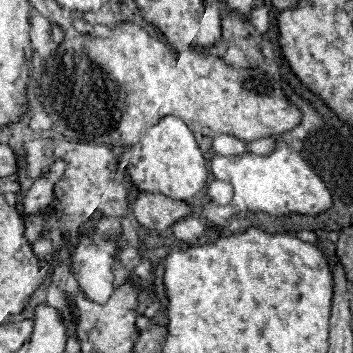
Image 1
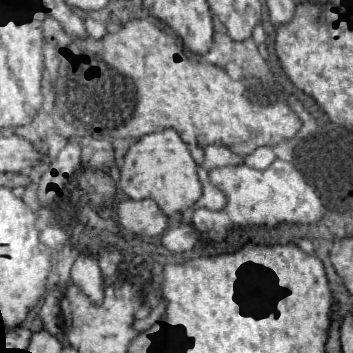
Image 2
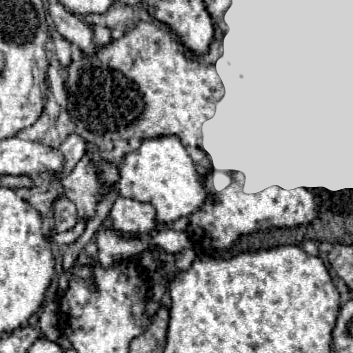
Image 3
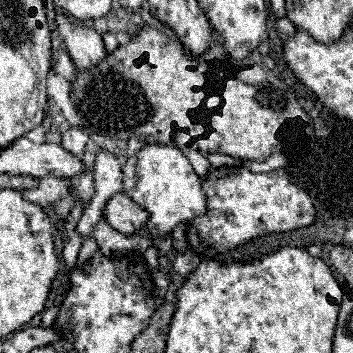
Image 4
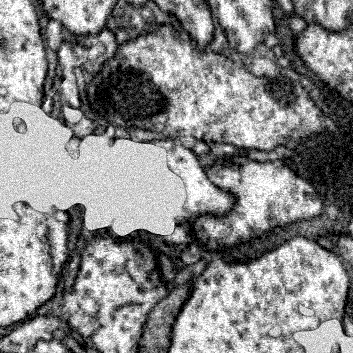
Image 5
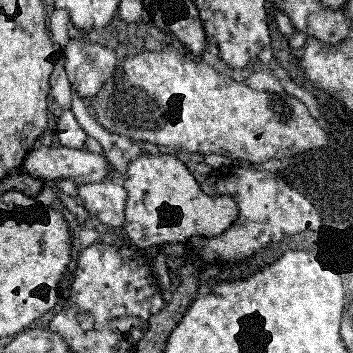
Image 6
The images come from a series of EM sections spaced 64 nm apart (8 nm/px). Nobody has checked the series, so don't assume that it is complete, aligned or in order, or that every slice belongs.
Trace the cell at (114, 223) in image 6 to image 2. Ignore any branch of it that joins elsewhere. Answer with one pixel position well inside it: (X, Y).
(144, 218)

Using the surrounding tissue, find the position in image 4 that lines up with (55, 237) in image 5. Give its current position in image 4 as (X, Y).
(49, 248)

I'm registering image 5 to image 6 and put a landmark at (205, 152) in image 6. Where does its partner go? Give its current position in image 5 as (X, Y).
(211, 141)

